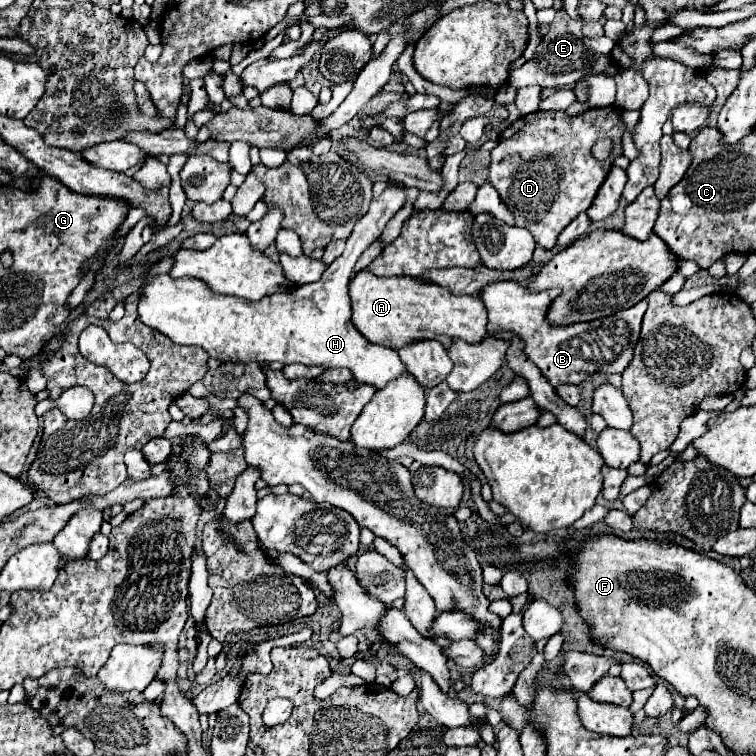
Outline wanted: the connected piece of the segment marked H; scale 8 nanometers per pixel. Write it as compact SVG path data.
M404 188L400 190L384 190L378 200L370 204L368 214L364 214L358 224L354 226L354 232L346 240L346 250L342 256L338 256L322 274L320 280L302 284L290 292L276 292L272 296L266 296L258 302L242 300L238 296L218 296L206 288L200 280L194 278L170 278L168 274L148 278L146 288L142 290L138 314L140 318L154 330L166 334L172 342L184 344L184 346L202 346L210 358L216 358L220 362L282 362L282 364L304 364L304 366L322 366L322 368L348 368L352 372L352 378L362 384L370 384L374 388L384 388L390 380L396 380L398 376L408 374L406 366L402 364L398 352L394 348L372 344L368 342L350 322L350 296L348 296L348 282L350 274L354 270L356 260L362 256L362 252L380 238L384 226L388 220L404 206L406 194Z

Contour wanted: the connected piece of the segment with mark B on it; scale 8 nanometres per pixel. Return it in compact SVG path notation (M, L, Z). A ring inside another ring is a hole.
M508 280L490 282L482 286L476 294L488 310L488 334L500 334L500 332L512 332L524 342L524 354L540 368L540 372L548 378L548 382L556 388L556 384L580 384L586 380L592 372L622 372L626 364L632 360L632 348L638 342L640 322L646 312L646 300L638 302L636 306L624 310L624 330L610 330L610 322L604 320L592 320L592 322L580 322L566 328L554 328L546 324L546 310L550 302L558 296L558 288L546 290L546 292L528 292L524 286ZM586 352L592 352L588 360L584 356Z

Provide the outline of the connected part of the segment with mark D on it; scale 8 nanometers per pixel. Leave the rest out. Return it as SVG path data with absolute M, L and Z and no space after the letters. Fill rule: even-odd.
M590 108L588 112L570 118L566 112L532 112L518 118L500 136L496 148L522 148L522 154L494 156L488 166L490 184L498 190L506 208L514 214L516 226L532 232L536 244L552 248L560 232L578 216L588 210L598 188L602 186L612 160L622 154L620 138L624 124L618 108ZM596 140L612 140L612 152L606 160L592 156Z

